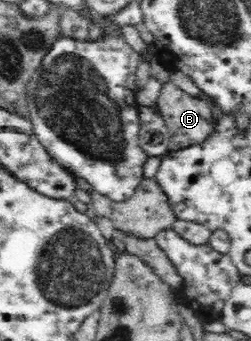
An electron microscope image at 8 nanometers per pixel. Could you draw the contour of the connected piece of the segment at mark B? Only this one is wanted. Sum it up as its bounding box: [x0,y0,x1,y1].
[156,84,211,150]

